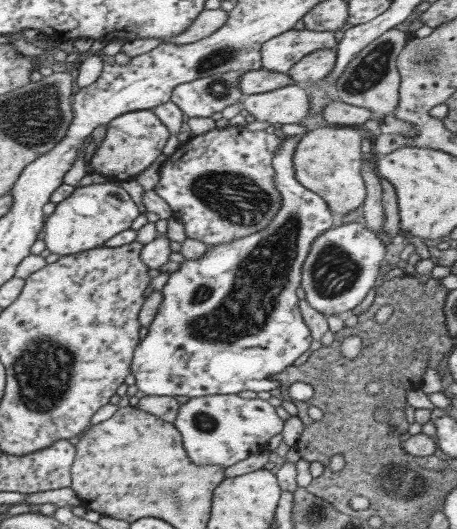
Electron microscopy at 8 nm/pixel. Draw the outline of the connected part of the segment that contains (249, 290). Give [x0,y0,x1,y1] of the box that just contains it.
[130,135,332,398]

